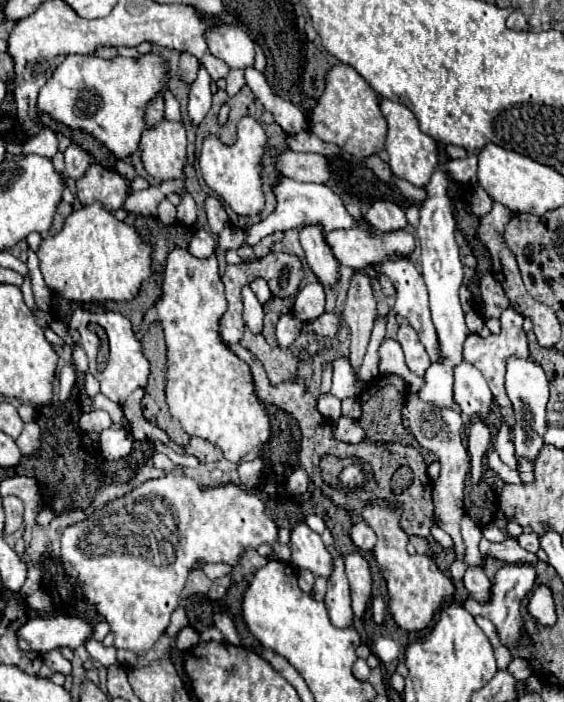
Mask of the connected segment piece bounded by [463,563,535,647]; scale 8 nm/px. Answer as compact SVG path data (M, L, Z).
M515 563L515 565L503 565L497 575L495 575L495 581L493 581L493 587L491 587L491 601L481 605L477 603L473 597L469 597L465 601L465 609L471 613L471 615L483 615L487 619L491 619L499 631L499 637L501 637L501 643L507 645L507 647L513 647L513 645L531 645L529 639L525 639L525 631L523 631L523 621L521 621L521 601L525 599L525 595L535 587L535 569L531 565L521 565L521 563Z

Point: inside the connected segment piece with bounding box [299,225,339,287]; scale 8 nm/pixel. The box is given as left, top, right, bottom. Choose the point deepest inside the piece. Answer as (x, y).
(319, 258)

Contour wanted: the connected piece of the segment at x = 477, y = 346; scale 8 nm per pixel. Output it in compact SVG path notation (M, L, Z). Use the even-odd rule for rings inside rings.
M505 309L503 315L501 315L501 333L499 335L489 335L489 337L475 337L475 335L469 335L467 341L465 341L465 351L463 351L463 359L469 361L471 365L475 365L487 379L493 395L497 397L497 403L501 407L511 407L511 401L509 397L505 395L505 385L503 385L503 379L505 379L505 361L509 357L527 357L529 351L527 351L527 337L525 337L525 331L521 327L523 323L523 317L513 309Z

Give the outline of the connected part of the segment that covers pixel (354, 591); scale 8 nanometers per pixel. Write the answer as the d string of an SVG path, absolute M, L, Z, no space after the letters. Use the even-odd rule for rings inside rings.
M351 553L345 557L345 569L351 583L351 599L355 617L363 617L371 601L371 571L367 561L359 553Z

